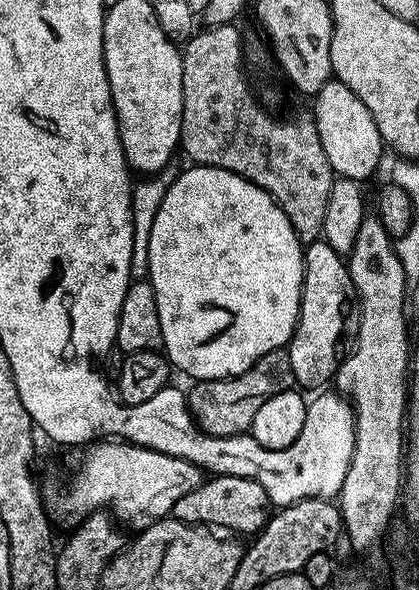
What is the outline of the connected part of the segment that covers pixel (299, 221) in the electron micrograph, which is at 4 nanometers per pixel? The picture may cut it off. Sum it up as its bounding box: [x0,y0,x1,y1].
[181,24,335,246]

